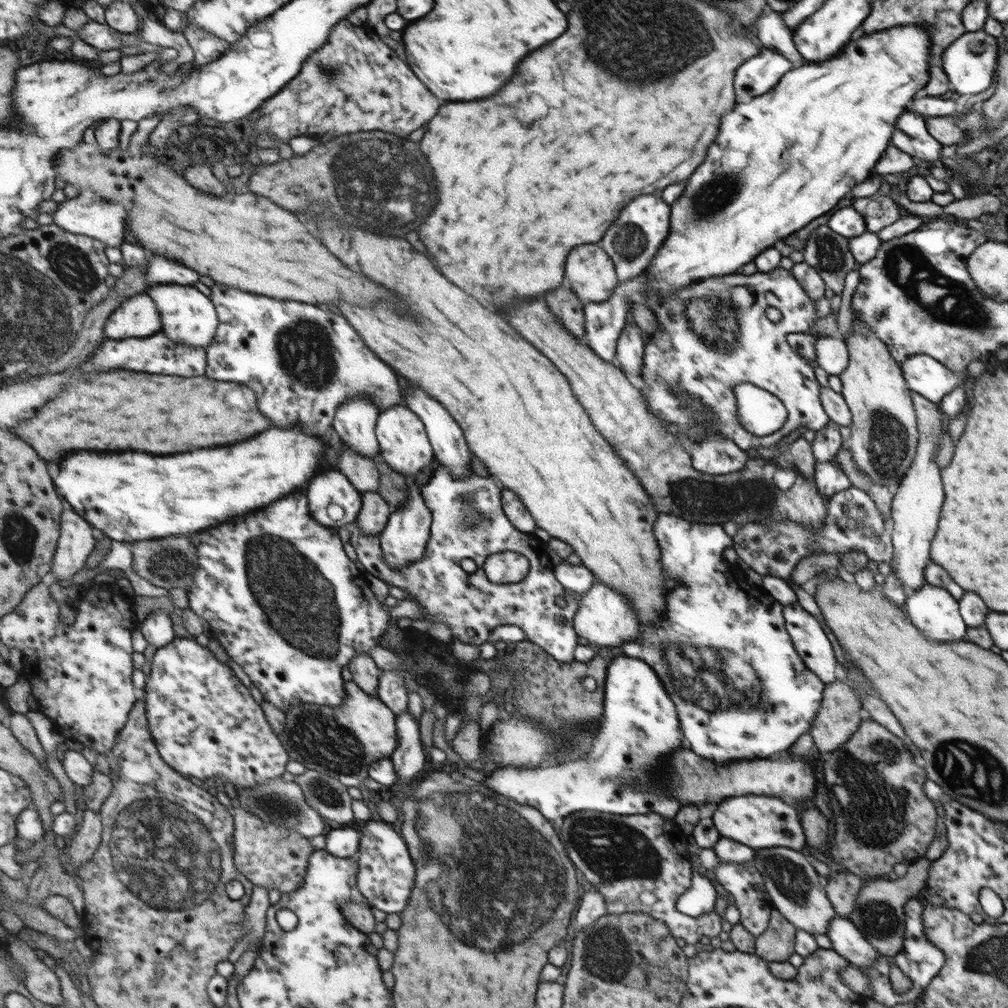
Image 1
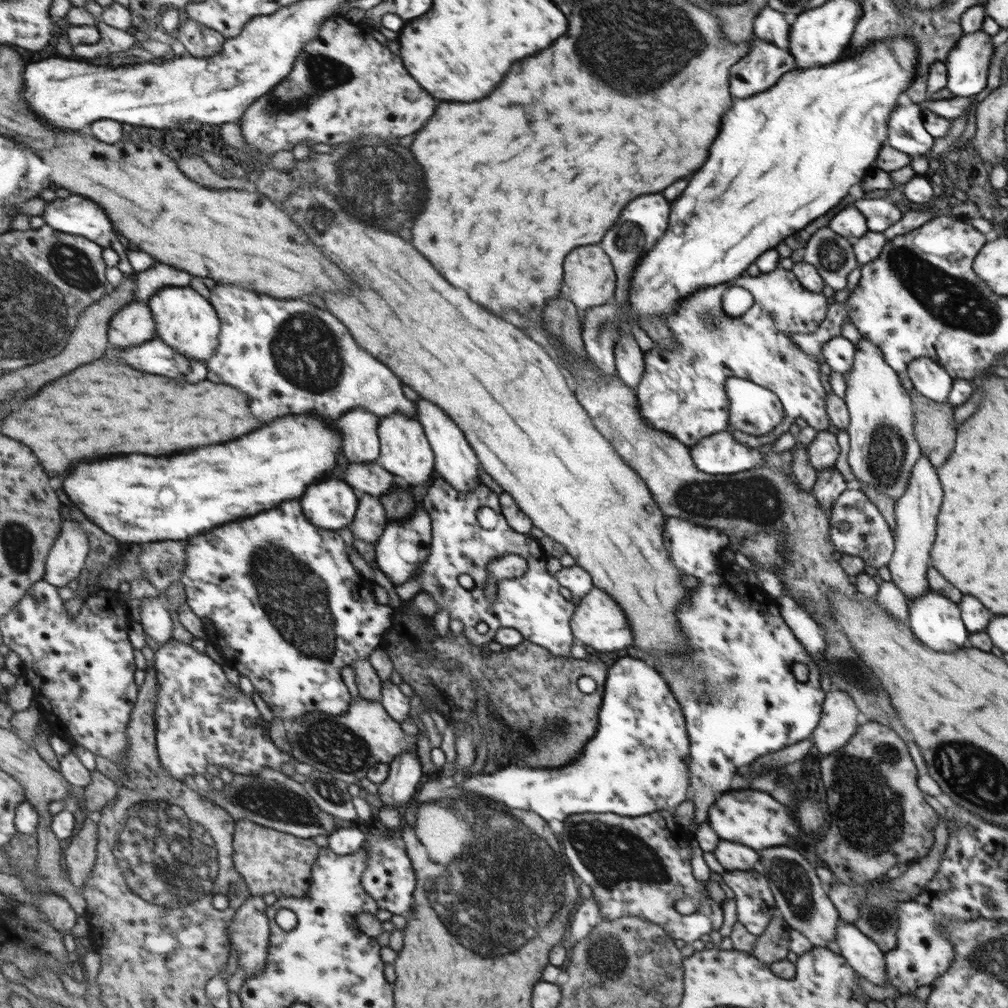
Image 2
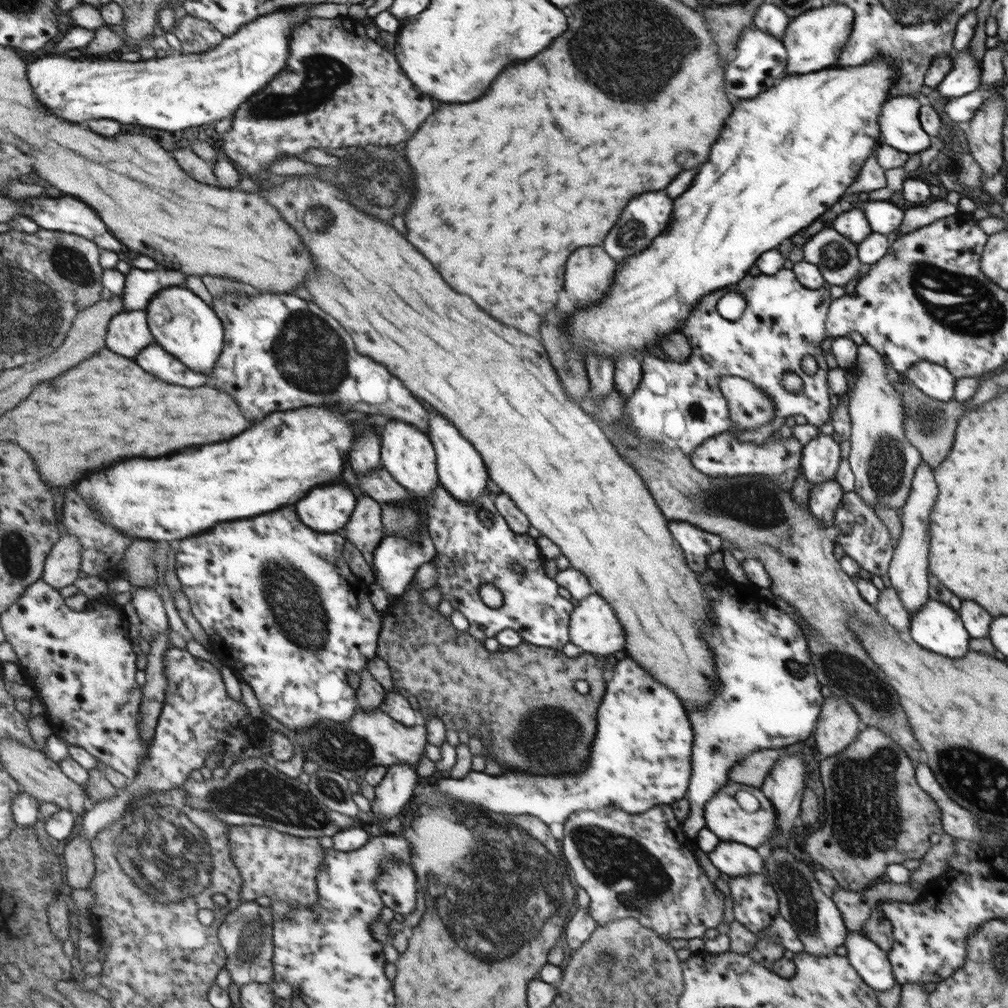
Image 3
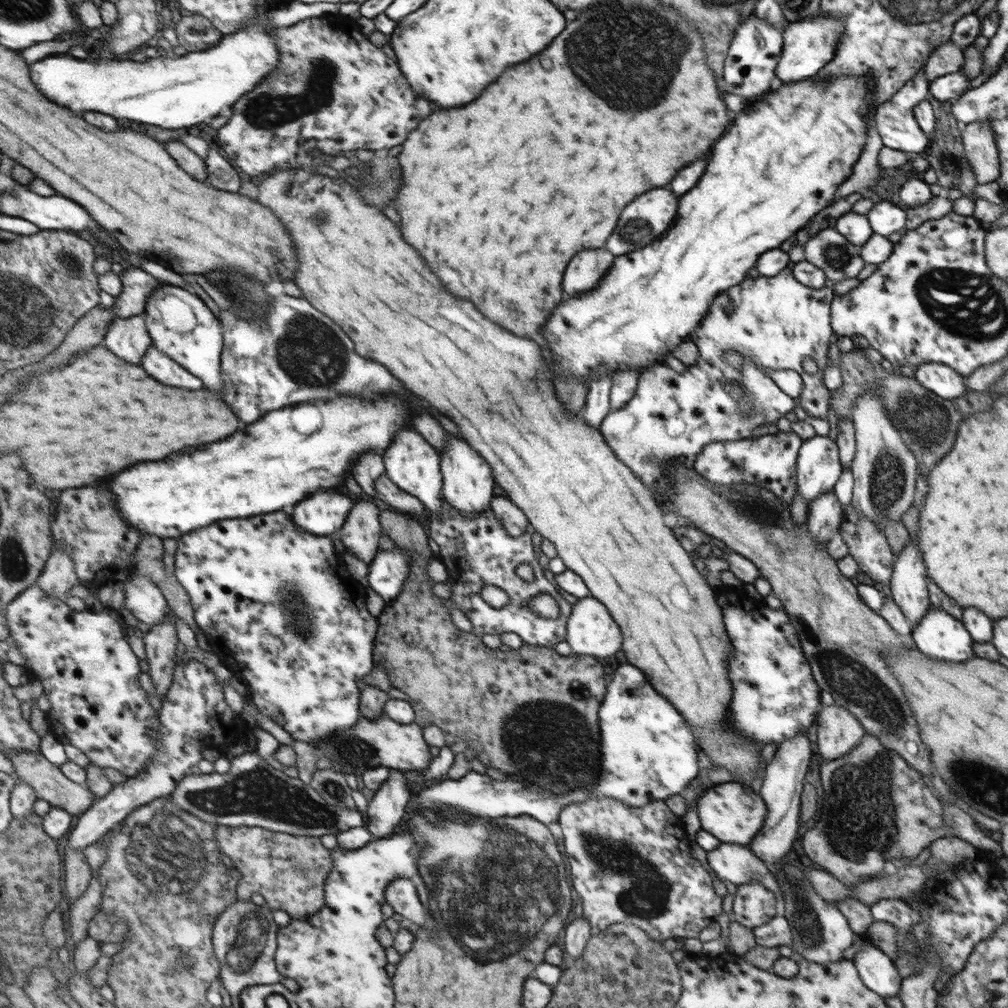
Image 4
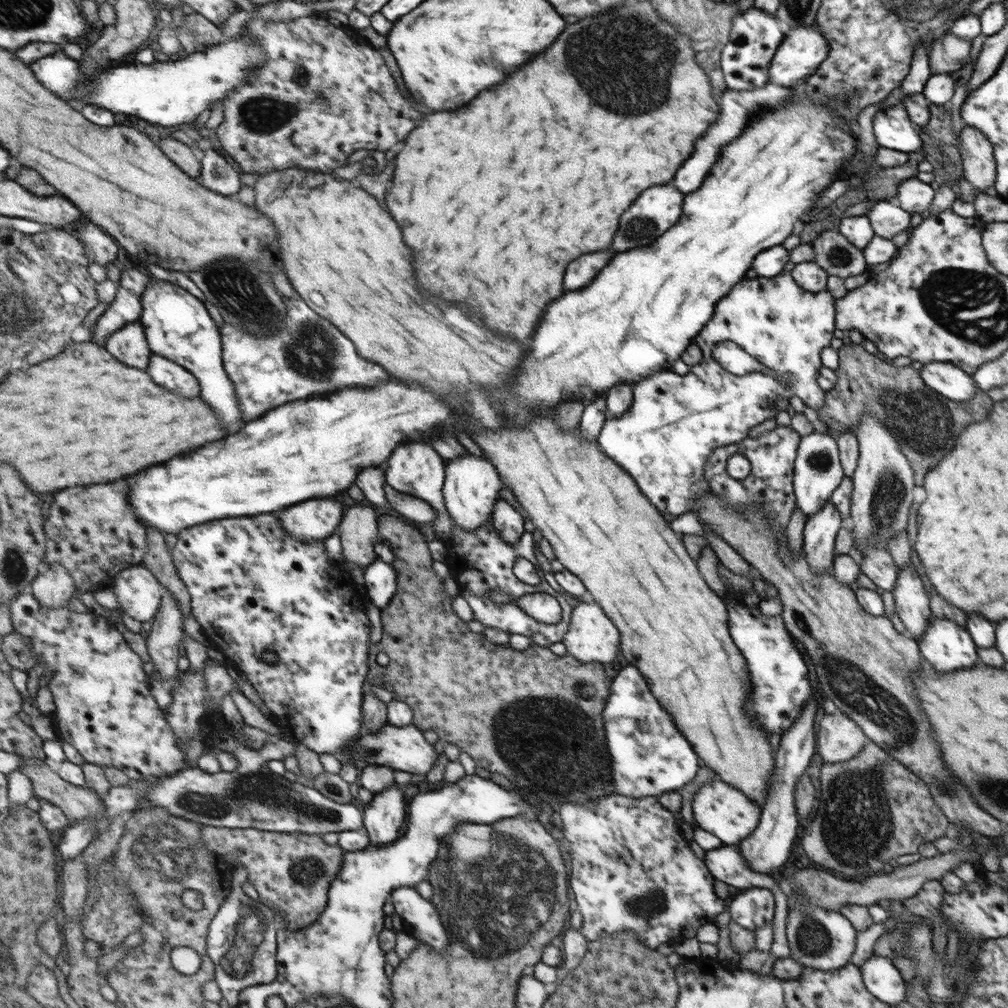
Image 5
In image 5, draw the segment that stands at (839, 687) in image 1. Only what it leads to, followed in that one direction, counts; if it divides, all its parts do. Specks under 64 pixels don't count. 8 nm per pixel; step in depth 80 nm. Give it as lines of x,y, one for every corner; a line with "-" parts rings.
840,710
825,714
817,737
818,754
824,763
830,764
855,759
863,751
864,742
869,740
860,725

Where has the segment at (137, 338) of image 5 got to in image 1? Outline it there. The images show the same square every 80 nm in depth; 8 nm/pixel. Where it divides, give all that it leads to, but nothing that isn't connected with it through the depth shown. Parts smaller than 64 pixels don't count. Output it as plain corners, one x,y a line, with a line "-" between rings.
150,292
131,296
107,322
107,335
113,340
150,338
164,328
163,314

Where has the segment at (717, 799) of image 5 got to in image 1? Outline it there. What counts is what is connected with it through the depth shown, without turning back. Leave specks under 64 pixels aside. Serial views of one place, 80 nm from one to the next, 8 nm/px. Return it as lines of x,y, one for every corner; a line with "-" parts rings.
770,796
728,798
728,800
724,800
724,804
720,804
716,808
712,820
722,836
738,840
750,848
784,846
784,848
792,848
796,851
809,851
808,841
804,838
796,810
778,798
770,798

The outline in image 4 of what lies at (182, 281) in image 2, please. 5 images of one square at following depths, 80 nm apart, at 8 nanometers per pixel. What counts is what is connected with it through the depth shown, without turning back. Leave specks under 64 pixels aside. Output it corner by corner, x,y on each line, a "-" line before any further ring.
141,267
125,271
122,276
124,292
117,297
115,320
145,315
149,298
166,283
156,279

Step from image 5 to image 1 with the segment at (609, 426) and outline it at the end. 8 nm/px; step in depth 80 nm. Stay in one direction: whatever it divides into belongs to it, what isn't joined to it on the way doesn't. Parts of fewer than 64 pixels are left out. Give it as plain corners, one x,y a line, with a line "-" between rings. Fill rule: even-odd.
782,267
775,268
772,272
764,273
757,271
756,274
752,274
752,276
744,276
744,274
730,274
730,276
716,276
716,278
712,278
712,280
702,280
702,282
696,282
696,284
690,284
690,286
686,286
686,288
680,288
679,291
672,292
665,297
661,297
660,295
652,293
647,299
643,300
643,303
653,312
653,315
657,320
657,329
653,332
651,336
647,339
647,344
645,344
645,356
643,361
642,368
642,376
639,378
639,384
641,388
641,394
644,396
645,401
647,402
648,408
652,411
652,414
655,414
663,424
667,424
667,429
670,430
678,430
684,429
689,432
691,439
693,439
696,435
699,435
699,430
695,428
698,423
704,423
705,425
710,425
713,429
718,429
722,432
723,436
728,437
730,440
735,441
740,448
753,451
755,447
764,446
773,448
783,440
789,437
793,437
798,434
798,429
801,426
805,426
807,430
820,430
827,426
828,422
830,422
830,417
827,415
827,411
823,408
822,398
819,396
820,394
820,383
816,379
816,375
814,374
812,366
810,366
802,356
799,354
798,350
794,346
788,345
787,335
791,333
806,333
814,324
814,322
820,316
815,315
814,305
815,301
811,300
811,297
807,295
806,290
804,290
803,286
799,284
798,278
794,276
791,270
785,270
-
736,286
748,286
748,290
750,290
755,297
755,301
748,308
736,308
736,304
732,302
732,288
736,288
-
768,306
774,306
780,310
782,314
782,319
778,323
774,323
770,321
766,317
766,313
764,312
-
741,382
750,382
775,394
786,407
787,410
787,419
783,424
783,427
776,432
768,436
756,436
751,432
748,432
738,420
737,415
737,398
734,394
734,387
-
688,399
692,399
697,406
700,403
704,403
705,407
708,407
713,414
713,418
711,420
707,420
707,418
699,418
699,420
695,420
695,418
691,418
693,414
691,414
691,406
685,406
685,402

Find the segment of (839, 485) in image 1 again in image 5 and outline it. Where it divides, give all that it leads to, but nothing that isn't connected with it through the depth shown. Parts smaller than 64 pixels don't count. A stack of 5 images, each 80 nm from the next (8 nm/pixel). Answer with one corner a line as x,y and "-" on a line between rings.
831,500
805,522
803,552
815,575
819,577
833,570
835,542
841,522
840,513

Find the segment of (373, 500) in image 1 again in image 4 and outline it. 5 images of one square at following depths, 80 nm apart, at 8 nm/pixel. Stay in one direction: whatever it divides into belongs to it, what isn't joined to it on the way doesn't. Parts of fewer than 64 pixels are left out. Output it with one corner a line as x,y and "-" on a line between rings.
360,501
338,535
345,549
368,565
378,554
378,540
383,531
380,530
381,520
382,515
374,502

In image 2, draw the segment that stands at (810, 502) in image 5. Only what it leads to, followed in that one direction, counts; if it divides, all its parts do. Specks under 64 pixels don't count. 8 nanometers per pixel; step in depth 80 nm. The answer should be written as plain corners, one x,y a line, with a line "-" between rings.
828,430
817,431
814,440
806,446
809,463
817,474
824,469
834,469
840,452
836,435

